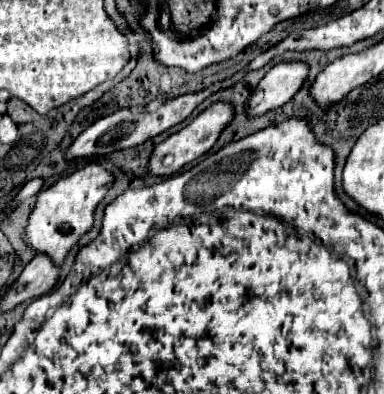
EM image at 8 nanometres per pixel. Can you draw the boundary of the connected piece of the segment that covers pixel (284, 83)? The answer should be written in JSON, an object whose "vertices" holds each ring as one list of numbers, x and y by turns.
{"vertices":[[278,62,272,66,272,70,260,80,256,88,256,94,262,94,262,100,258,104,252,104,248,108,248,114,260,116,272,108,286,104,302,88,308,72,310,66,306,62]]}

